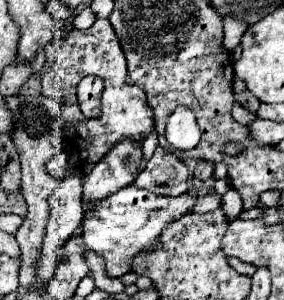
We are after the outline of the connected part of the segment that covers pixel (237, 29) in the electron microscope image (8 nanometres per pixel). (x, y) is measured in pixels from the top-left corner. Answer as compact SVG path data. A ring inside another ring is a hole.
M225 18L225 48L235 48L245 34L247 24L237 18Z

